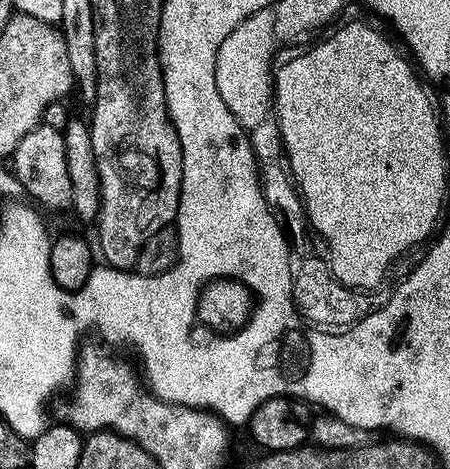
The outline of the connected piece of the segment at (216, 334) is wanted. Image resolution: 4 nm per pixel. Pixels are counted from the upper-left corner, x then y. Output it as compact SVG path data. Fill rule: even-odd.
M227 273L205 275L193 291L193 316L189 318L187 341L194 345L216 345L225 339L237 339L241 331L249 331L249 323L257 319L261 303L261 291L257 291L253 283Z

